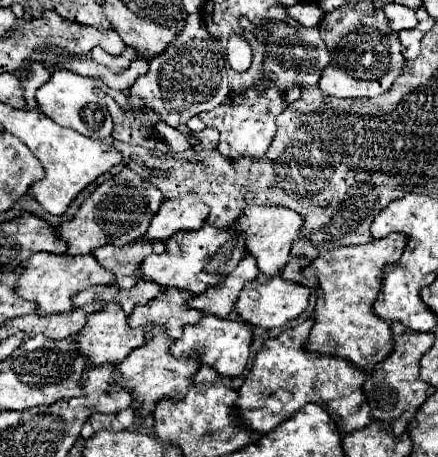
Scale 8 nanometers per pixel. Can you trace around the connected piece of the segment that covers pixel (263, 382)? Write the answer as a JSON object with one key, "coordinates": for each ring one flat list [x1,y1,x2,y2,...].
{"coordinates":[[309,323,287,329,279,337,269,339,257,353,253,369,245,379,243,387,239,389,237,407,245,427,259,433,267,433,271,431,271,427,277,427,277,423,293,417,307,403,323,405,323,409,327,409,331,417,339,419,335,423,345,433,363,429,373,421,371,407,363,393,363,383,367,381,369,373,361,371,347,359,307,351,305,343,309,337,309,329]]}

